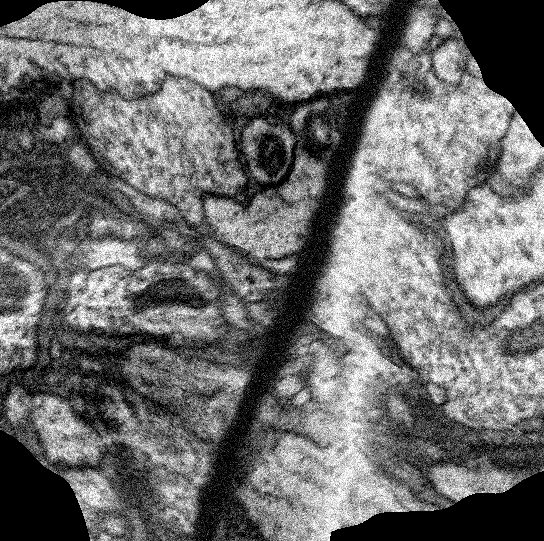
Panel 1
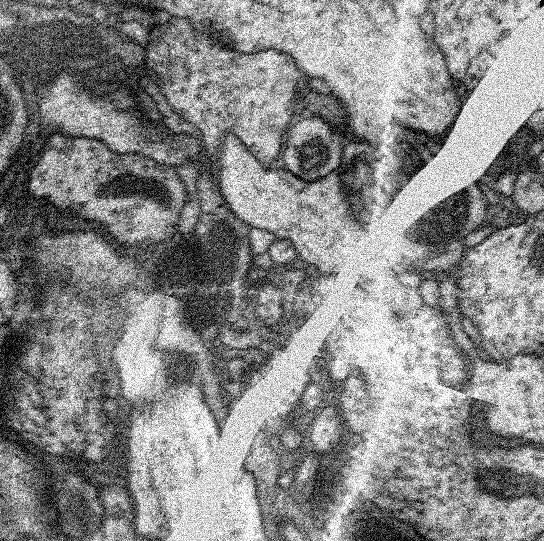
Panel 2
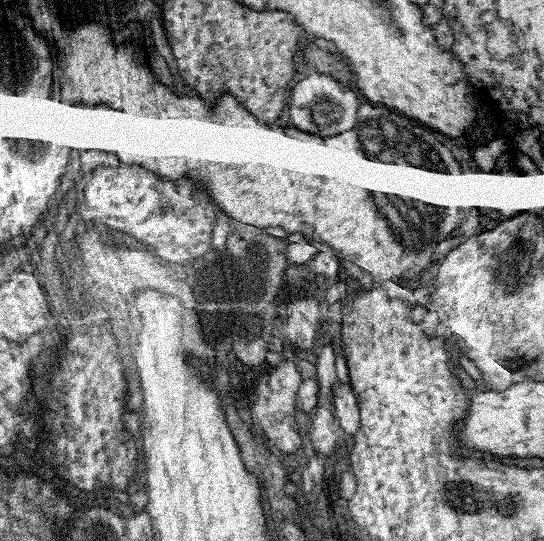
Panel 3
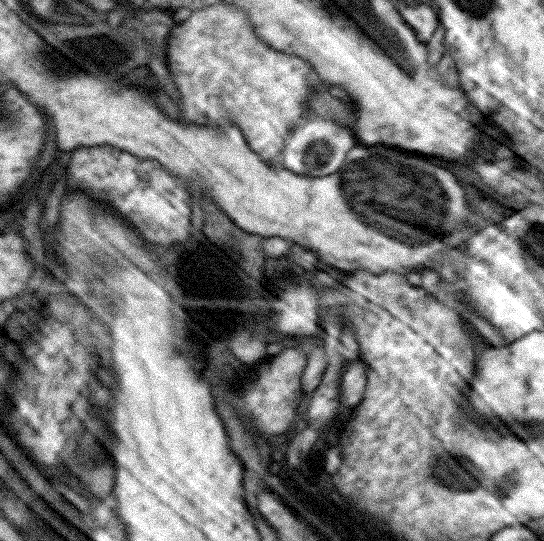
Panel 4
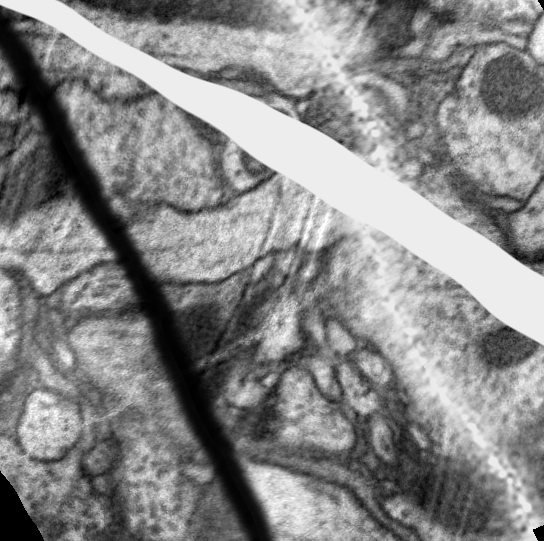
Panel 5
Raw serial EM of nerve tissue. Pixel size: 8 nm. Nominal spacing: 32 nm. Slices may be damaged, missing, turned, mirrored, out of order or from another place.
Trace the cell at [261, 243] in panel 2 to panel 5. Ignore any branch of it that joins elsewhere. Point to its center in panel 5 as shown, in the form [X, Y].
[258, 269]

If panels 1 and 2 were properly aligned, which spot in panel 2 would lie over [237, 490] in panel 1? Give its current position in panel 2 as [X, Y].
[139, 429]

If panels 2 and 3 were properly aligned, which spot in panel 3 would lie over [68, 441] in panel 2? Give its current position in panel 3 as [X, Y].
[97, 473]

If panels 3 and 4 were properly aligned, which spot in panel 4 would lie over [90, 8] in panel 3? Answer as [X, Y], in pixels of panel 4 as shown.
[80, 65]

